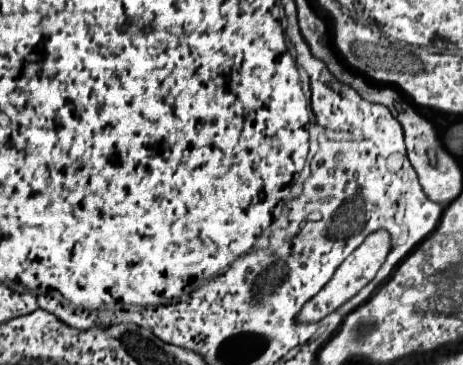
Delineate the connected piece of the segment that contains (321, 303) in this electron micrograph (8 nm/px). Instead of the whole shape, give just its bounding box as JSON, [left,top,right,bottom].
[299,230,391,322]

